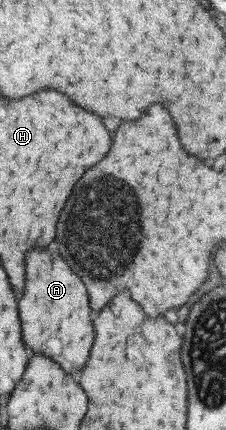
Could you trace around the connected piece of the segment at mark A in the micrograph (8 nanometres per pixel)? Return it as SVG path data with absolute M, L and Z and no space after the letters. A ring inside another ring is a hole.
M48 250L26 252L26 280L24 294L18 300L18 318L22 342L46 358L52 358L64 372L72 374L82 370L92 346L92 320L88 298L78 276L62 262L58 254Z

